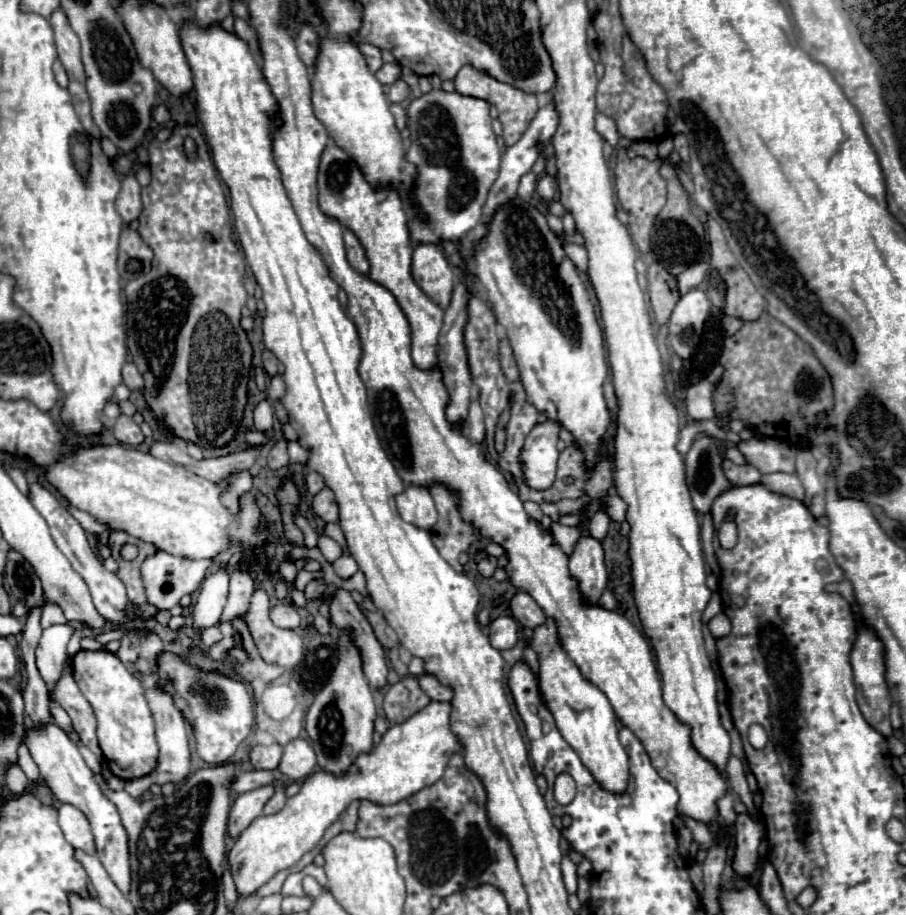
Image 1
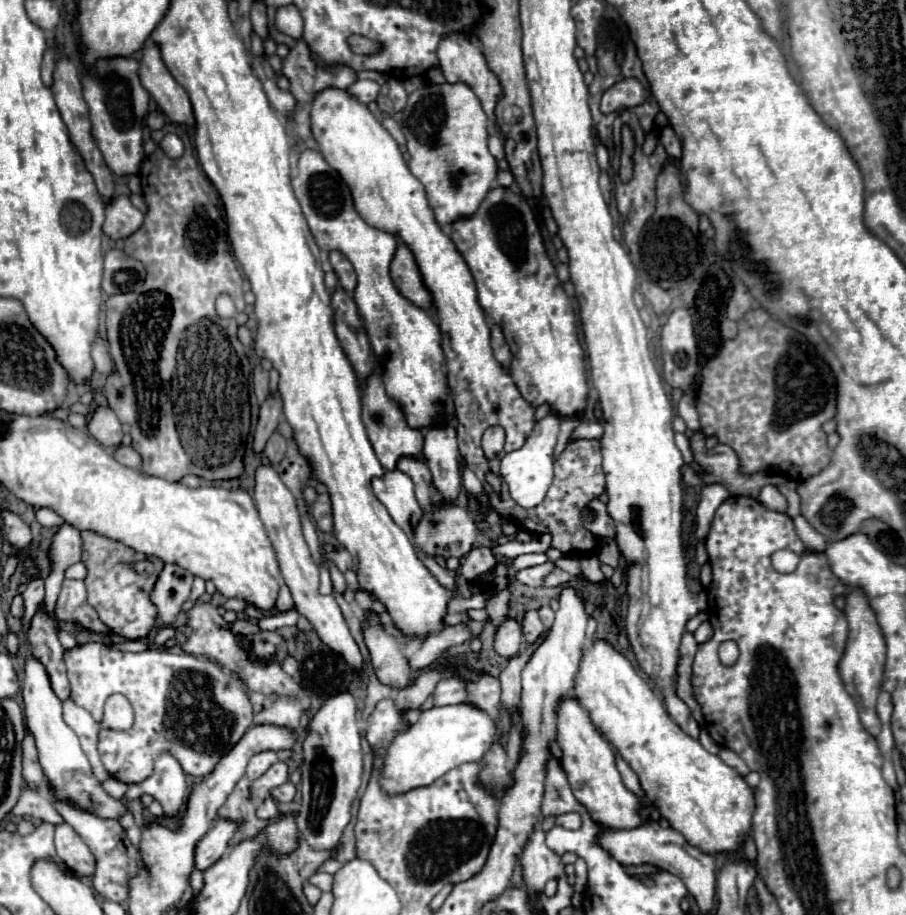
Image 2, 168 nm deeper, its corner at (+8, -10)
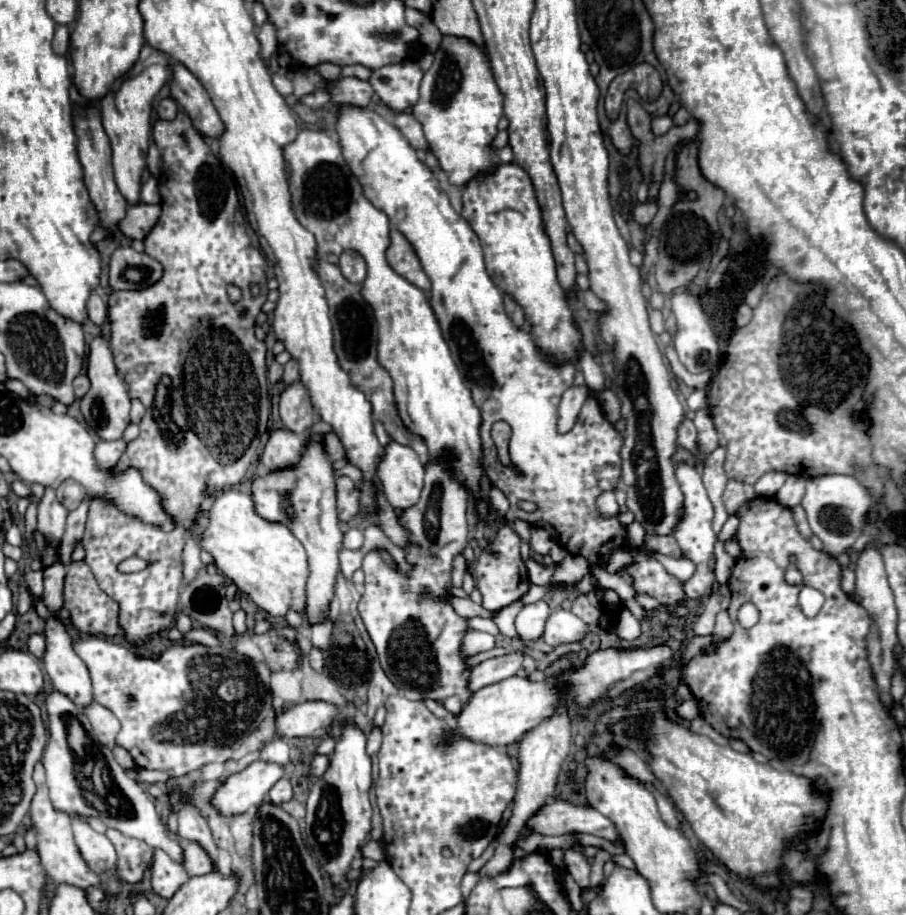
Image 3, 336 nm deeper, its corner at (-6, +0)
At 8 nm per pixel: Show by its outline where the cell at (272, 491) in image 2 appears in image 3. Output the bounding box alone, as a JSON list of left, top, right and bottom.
[262,429,304,471]

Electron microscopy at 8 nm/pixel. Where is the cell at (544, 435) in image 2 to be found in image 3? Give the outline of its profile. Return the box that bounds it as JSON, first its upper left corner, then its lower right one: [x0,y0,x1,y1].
[558,385,590,433]

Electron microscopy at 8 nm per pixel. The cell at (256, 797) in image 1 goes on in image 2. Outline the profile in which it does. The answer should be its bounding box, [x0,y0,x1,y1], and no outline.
[196,819,240,869]

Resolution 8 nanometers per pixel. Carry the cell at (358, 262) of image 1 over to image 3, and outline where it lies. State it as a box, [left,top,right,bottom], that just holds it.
[340,251,366,285]

